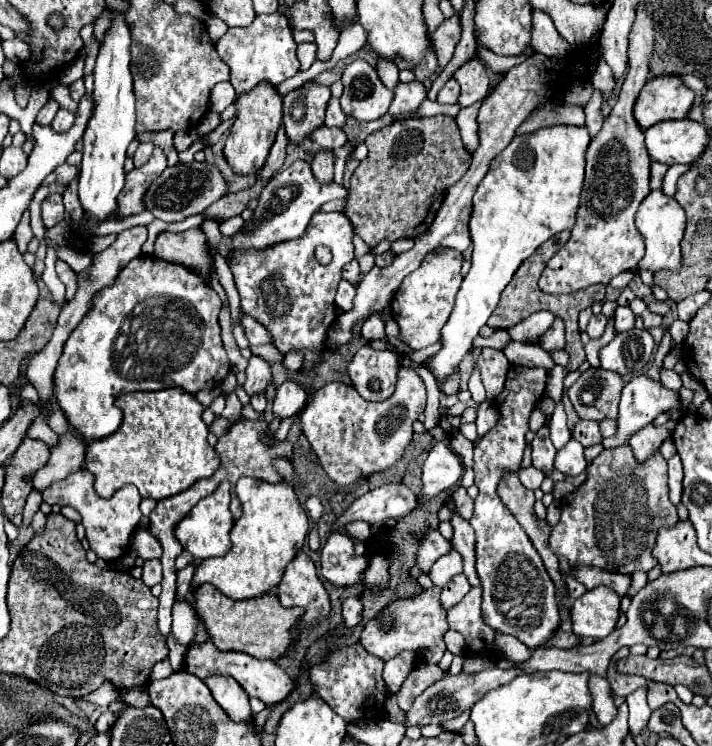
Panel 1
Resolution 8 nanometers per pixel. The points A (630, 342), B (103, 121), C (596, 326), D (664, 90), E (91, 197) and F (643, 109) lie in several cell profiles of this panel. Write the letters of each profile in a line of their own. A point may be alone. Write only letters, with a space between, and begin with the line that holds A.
A
B E
C
D F

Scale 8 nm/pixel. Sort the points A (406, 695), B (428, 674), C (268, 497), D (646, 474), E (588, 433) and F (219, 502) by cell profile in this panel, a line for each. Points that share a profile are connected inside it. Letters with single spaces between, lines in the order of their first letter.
A B
C
D
E
F

